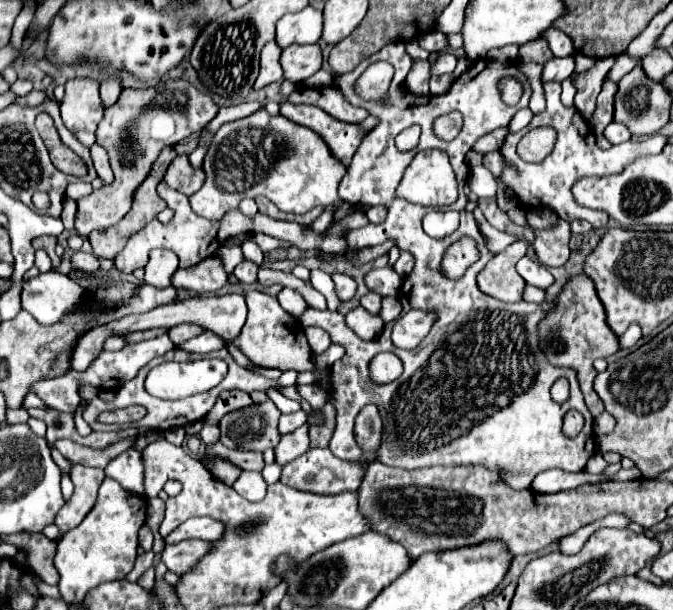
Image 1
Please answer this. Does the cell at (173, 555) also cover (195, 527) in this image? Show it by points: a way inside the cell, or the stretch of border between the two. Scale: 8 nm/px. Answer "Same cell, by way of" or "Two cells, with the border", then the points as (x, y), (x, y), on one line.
Two cells, with the border (166, 545), (179, 544), (180, 542), (189, 539), (212, 541), (215, 543)

